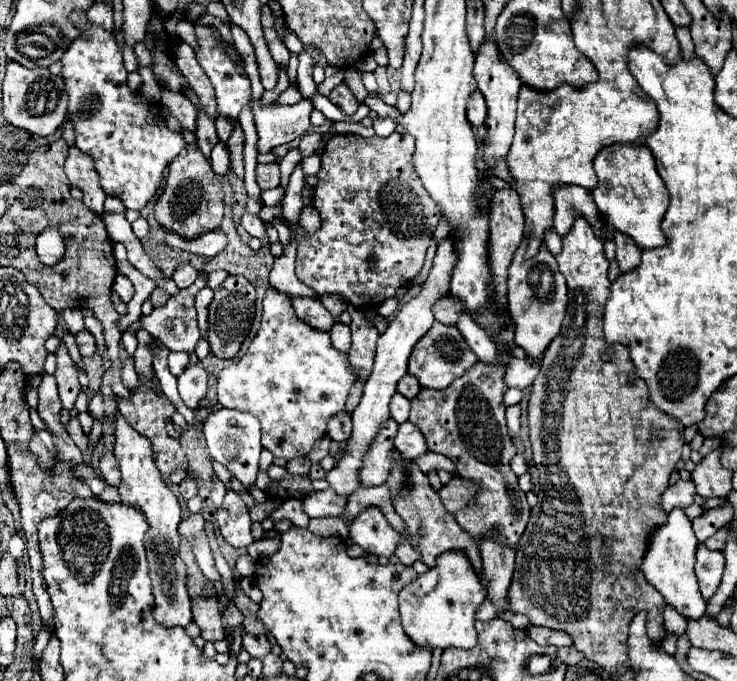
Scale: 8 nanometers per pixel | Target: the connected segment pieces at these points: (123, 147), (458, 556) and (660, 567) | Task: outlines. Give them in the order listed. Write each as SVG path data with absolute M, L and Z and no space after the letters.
M74 11L70 23L78 29L78 39L64 51L62 79L68 93L68 111L74 125L74 145L92 157L106 195L118 197L126 209L140 211L156 193L164 169L186 147L178 131L168 129L160 103L146 101L126 85L122 51L114 35L86 19L84 11Z
M448 551L438 557L436 567L418 575L400 591L400 615L406 635L426 649L472 649L476 645L474 613L486 599L486 585L480 583L468 557L462 551Z
M672 509L668 515L666 525L658 527L652 533L650 547L646 551L646 557L640 565L640 571L644 573L644 579L662 593L664 601L672 605L684 619L700 619L706 613L706 601L700 595L698 581L694 575L694 561L696 561L696 545L698 539L692 531L692 523L684 515L682 509Z

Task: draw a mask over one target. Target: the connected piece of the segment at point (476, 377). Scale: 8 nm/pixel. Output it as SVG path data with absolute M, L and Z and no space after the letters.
M494 339L500 357L492 363L478 361L472 371L466 371L452 387L444 391L422 389L412 399L408 421L414 423L428 445L428 451L442 453L456 463L456 471L462 479L472 481L478 487L478 495L472 505L454 513L456 521L468 535L480 543L490 537L502 545L516 547L520 535L526 529L530 517L530 505L526 493L518 487L518 477L510 469L510 461L516 455L516 447L506 427L506 405L502 401L508 385L504 383L504 371L508 363L508 345Z

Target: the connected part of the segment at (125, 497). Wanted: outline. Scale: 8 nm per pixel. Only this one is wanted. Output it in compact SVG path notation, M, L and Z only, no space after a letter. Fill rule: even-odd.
M120 415L116 419L114 437L116 437L114 455L122 471L122 483L118 487L120 503L142 511L150 525L150 529L146 531L144 549L146 549L146 559L148 559L148 569L150 569L150 579L152 579L152 595L154 595L152 615L162 627L186 627L192 621L192 611L190 611L188 589L184 583L186 567L178 555L178 549L180 549L178 523L182 521L180 503L176 495L166 487L152 459L150 441L144 435L140 435L136 429L132 429L132 425L128 425L126 419Z

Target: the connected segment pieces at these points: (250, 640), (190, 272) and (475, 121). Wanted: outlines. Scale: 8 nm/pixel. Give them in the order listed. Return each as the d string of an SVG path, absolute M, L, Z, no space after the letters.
M242 633L242 647L254 659L262 659L264 655L270 653L270 643L266 637L256 637L256 635L248 635L248 633Z
M182 265L182 267L172 275L174 283L176 283L180 289L190 287L190 285L196 281L196 277L198 277L198 271L196 271L192 265Z
M474 91L466 103L466 115L468 115L468 123L476 129L484 125L486 119L486 101L482 97L480 91Z

